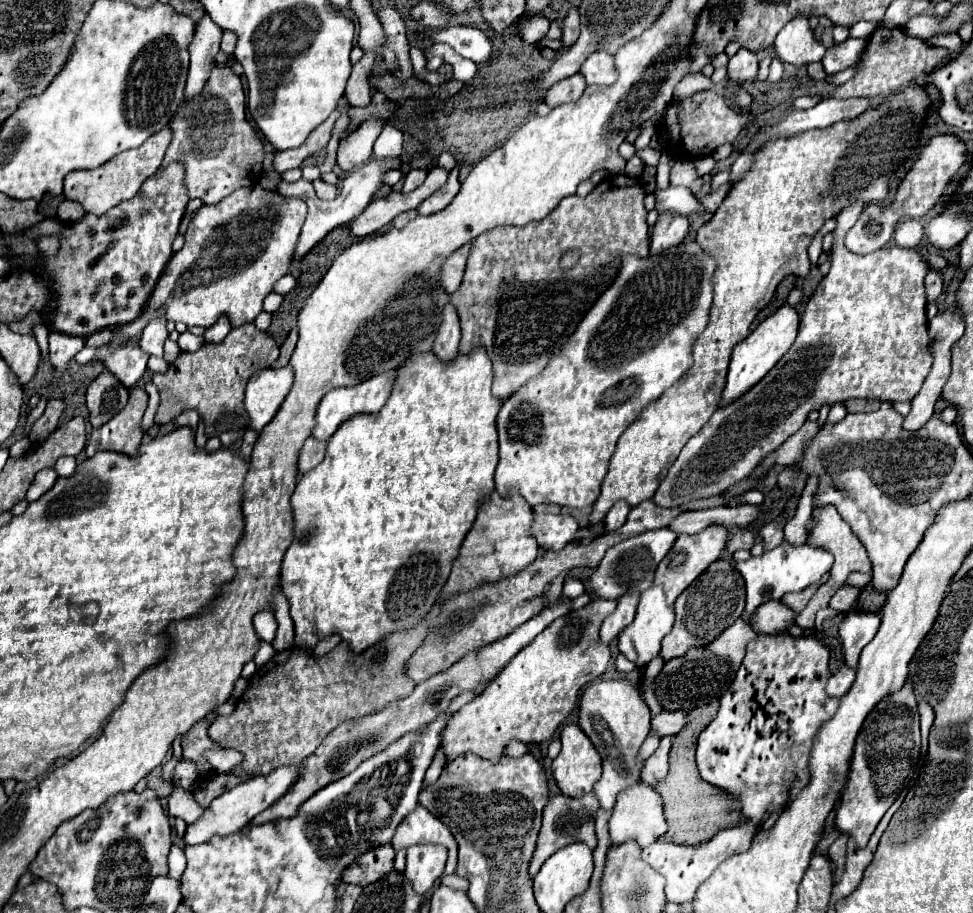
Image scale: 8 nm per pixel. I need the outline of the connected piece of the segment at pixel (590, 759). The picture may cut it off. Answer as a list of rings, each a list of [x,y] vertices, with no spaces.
[[[568,724],[560,732],[562,752],[552,762],[552,774],[566,796],[584,796],[600,780],[602,760],[594,744],[578,724]]]

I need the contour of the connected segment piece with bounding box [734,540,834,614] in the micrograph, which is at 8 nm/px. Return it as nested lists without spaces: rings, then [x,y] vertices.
[[[782,540],[782,544],[778,544],[776,548],[760,556],[752,556],[750,560],[736,560],[734,566],[746,582],[746,612],[752,614],[760,604],[768,600],[780,600],[788,592],[800,592],[806,586],[818,582],[832,568],[832,562],[834,556],[828,550],[810,544],[796,546],[788,540]]]

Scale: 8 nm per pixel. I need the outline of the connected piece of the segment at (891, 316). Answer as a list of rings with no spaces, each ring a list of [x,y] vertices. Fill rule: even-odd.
[[[854,202],[838,214],[836,228],[832,232],[834,242],[830,254],[830,272],[810,296],[800,320],[798,336],[788,350],[788,356],[784,356],[784,360],[780,360],[780,364],[776,364],[776,368],[772,368],[772,372],[768,372],[768,376],[764,376],[764,380],[748,390],[742,398],[726,408],[716,410],[712,418],[702,426],[702,430],[686,442],[680,456],[670,466],[666,478],[660,482],[656,494],[652,496],[654,504],[662,508],[676,508],[690,500],[722,494],[732,484],[750,476],[770,452],[774,452],[802,428],[808,412],[820,410],[824,402],[836,404],[846,402],[848,398],[910,402],[918,394],[932,366],[924,296],[924,276],[928,272],[928,264],[914,248],[892,246],[880,248],[866,256],[850,252],[844,246],[844,236],[856,218],[848,220],[848,216],[860,214],[862,208],[864,204]]]

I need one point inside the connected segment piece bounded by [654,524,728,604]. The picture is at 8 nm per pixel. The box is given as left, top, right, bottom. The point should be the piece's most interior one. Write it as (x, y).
(691, 554)

